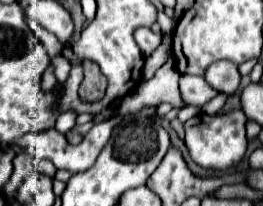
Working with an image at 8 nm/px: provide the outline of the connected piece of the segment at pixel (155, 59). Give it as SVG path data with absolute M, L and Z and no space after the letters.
M164 36L160 48L146 58L146 64L144 64L144 70L142 70L142 80L148 80L154 76L154 72L166 62L166 50L170 48L170 36Z

